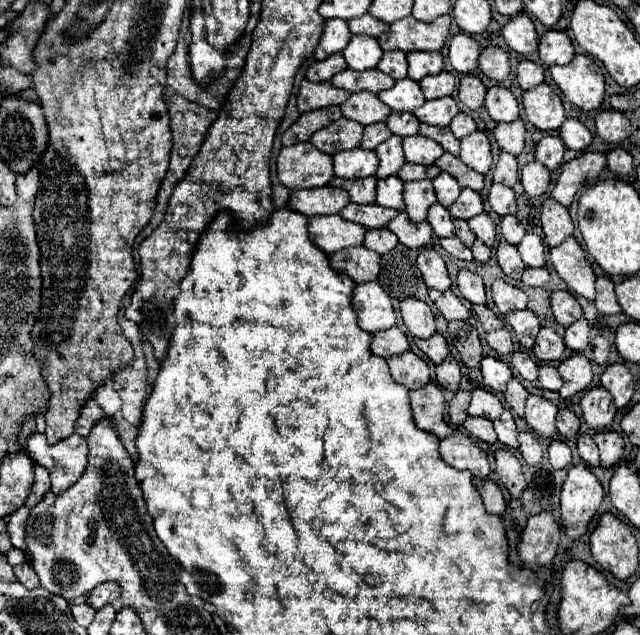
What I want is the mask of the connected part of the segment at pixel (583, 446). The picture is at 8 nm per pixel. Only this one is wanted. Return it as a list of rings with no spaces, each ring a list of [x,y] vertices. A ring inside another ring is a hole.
[[[580,435],[576,447],[578,447],[578,453],[580,453],[582,461],[584,461],[588,467],[600,467],[600,461],[598,461],[598,447],[596,447],[596,443],[594,443],[592,437]]]

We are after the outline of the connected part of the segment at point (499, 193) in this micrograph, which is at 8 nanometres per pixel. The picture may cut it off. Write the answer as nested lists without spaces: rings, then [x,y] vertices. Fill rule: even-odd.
[[[492,185],[490,189],[490,195],[488,195],[488,201],[490,201],[490,207],[500,215],[516,215],[518,207],[516,207],[516,197],[514,197],[514,191],[504,187],[504,185]]]

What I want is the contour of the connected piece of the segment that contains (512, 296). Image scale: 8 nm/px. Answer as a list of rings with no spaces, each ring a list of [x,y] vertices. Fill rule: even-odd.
[[[504,279],[494,281],[492,299],[494,299],[494,303],[502,315],[506,315],[508,311],[514,311],[514,309],[526,309],[526,303],[528,303],[526,293],[518,287],[506,283]]]

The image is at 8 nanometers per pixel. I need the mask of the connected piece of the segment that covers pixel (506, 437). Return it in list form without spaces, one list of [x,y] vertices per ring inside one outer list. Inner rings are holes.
[[[504,411],[500,415],[500,419],[494,421],[494,429],[498,433],[498,441],[508,447],[508,449],[516,449],[518,447],[518,429],[516,429],[516,423],[514,423],[514,417],[510,411]]]

